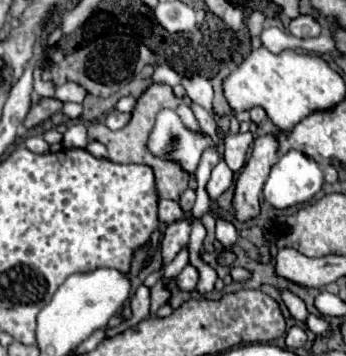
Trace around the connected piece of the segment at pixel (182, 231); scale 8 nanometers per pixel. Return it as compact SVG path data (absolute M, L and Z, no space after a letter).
M179 220L167 226L163 233L163 240L160 242L160 252L164 265L167 265L178 252L189 242L191 232L191 222Z

